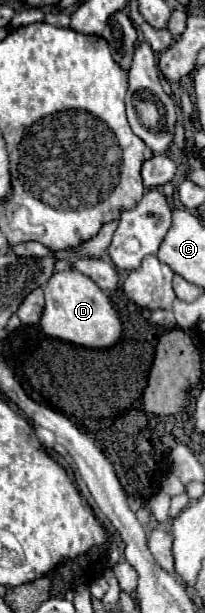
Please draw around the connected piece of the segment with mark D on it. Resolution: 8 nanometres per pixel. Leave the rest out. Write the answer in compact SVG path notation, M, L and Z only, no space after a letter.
M76 270L54 272L52 278L44 284L44 296L46 296L46 304L38 320L38 326L50 338L58 338L88 348L112 346L112 342L120 338L122 324L116 310L110 304L110 298L88 276Z

